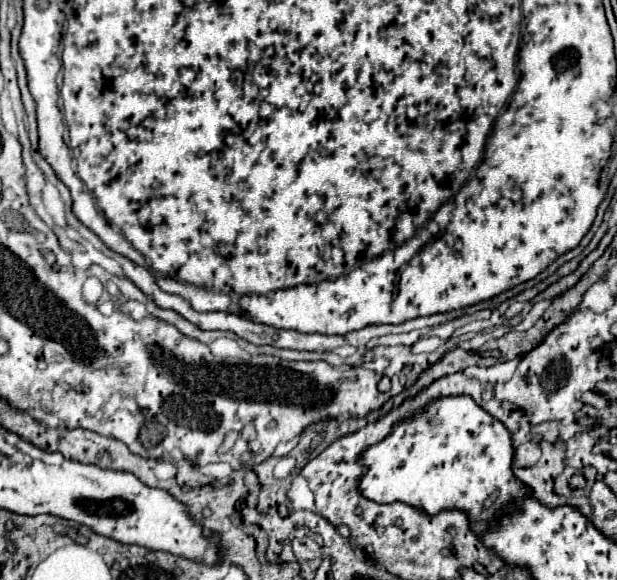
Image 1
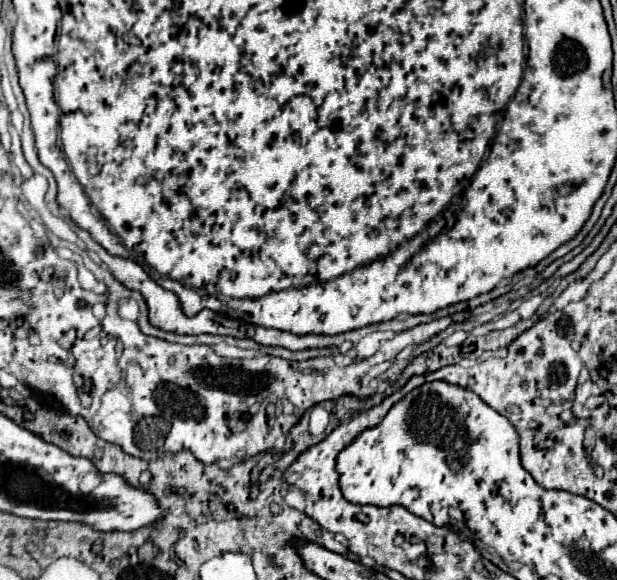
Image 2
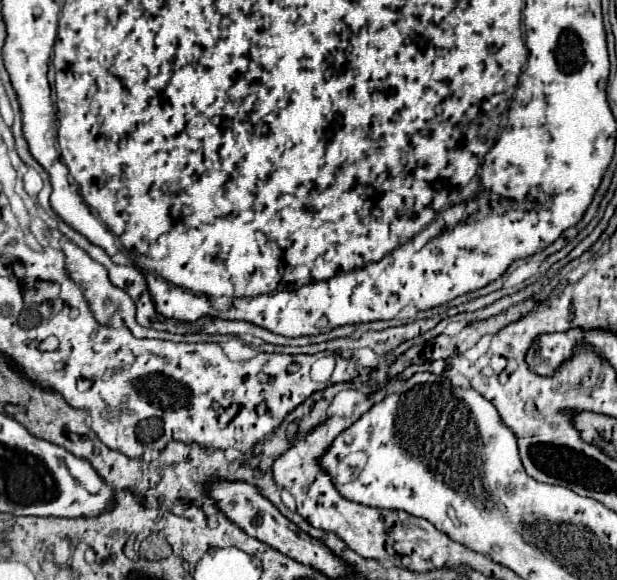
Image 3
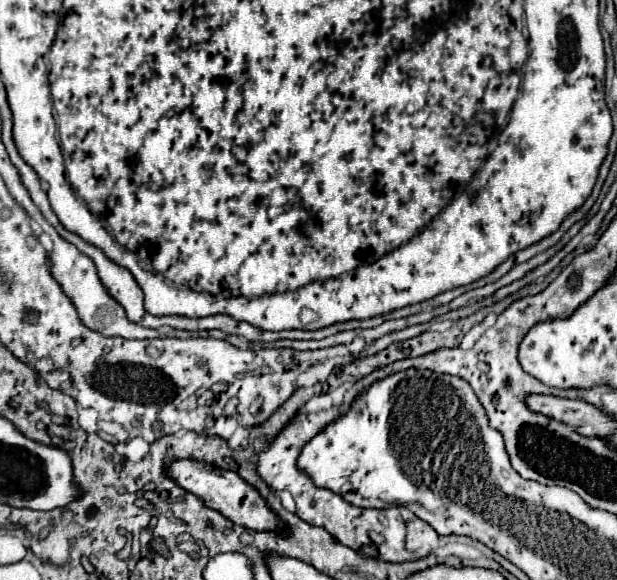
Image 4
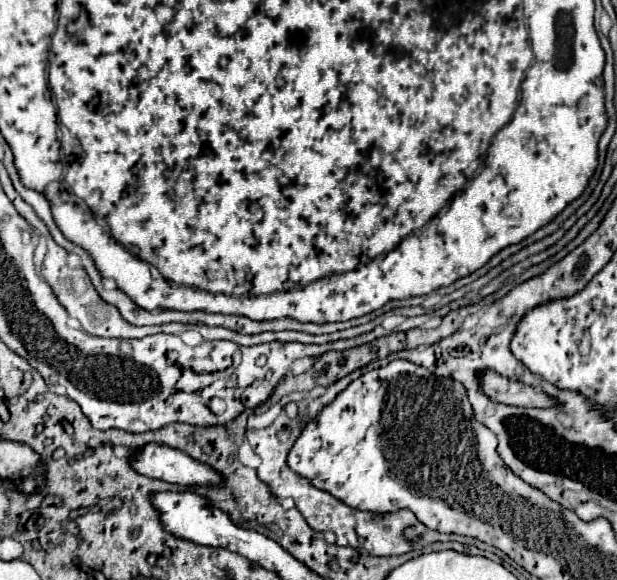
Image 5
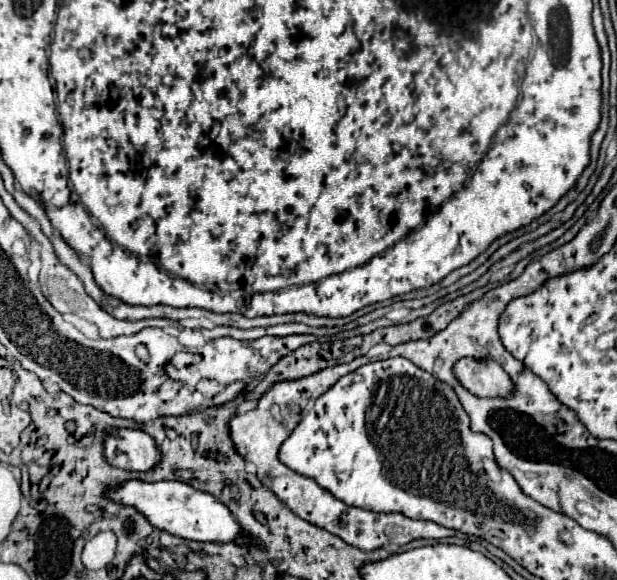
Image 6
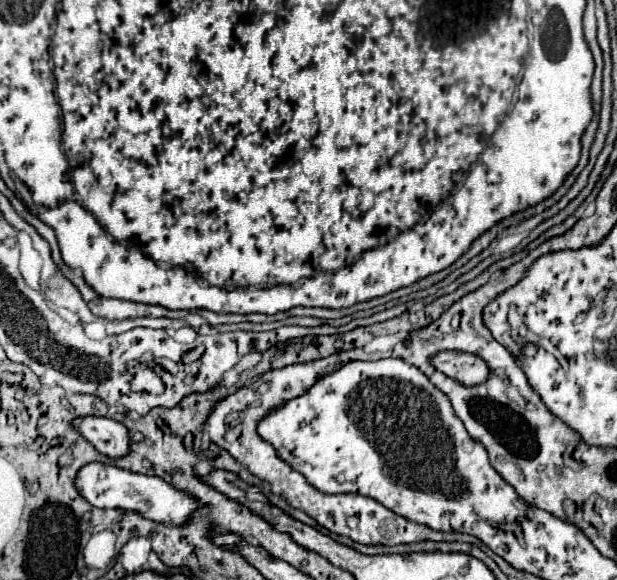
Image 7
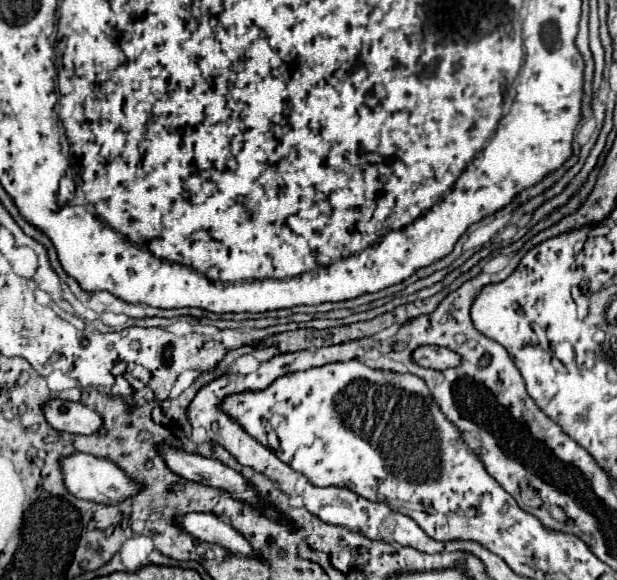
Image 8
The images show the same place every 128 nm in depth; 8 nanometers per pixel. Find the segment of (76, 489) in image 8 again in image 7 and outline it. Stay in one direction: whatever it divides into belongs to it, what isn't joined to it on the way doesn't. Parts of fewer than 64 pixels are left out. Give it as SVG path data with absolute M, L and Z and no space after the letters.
M100 462L86 464L78 472L76 486L78 486L80 494L96 508L132 510L132 512L138 512L140 516L148 518L148 520L164 522L164 524L172 524L172 526L188 524L192 520L194 512L204 506L190 492L178 490L158 476L134 474L134 472L128 472L128 470L122 470L122 468L116 468L116 466L106 466L106 464L100 464Z

